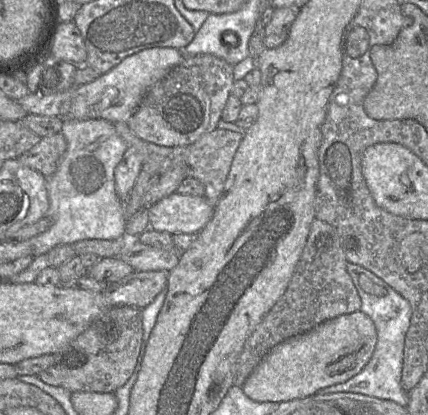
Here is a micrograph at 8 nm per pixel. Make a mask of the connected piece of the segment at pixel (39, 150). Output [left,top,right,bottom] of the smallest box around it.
[17,134,67,177]

